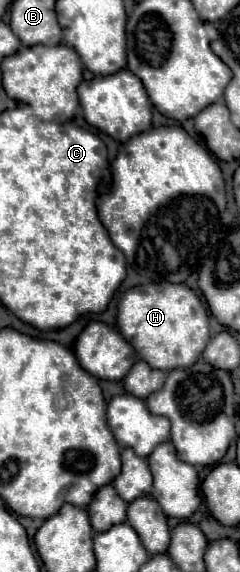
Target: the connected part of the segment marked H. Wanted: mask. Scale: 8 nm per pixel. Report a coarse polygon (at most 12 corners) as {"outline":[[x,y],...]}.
{"outline":[[191,288],[127,290],[117,330],[159,370],[191,366],[209,316]]}

